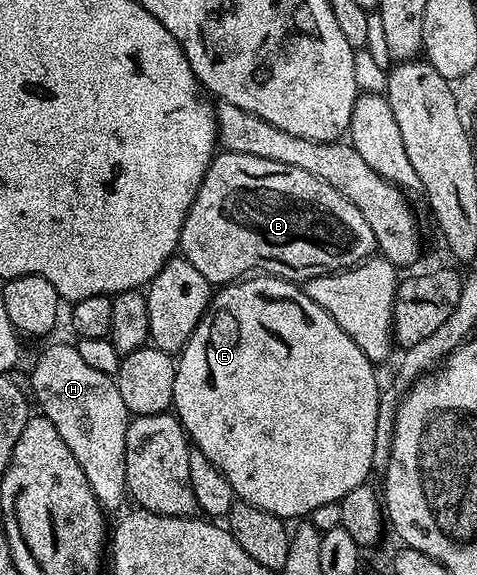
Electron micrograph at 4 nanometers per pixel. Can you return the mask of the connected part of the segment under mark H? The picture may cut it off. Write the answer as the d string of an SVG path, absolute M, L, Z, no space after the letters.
M75 344L52 345L37 359L36 366L32 369L32 393L31 396L34 398L34 401L34 396L36 396L36 401L40 404L39 412L46 419L50 419L50 423L54 423L58 435L62 435L63 441L66 442L66 447L70 447L74 459L78 459L78 467L82 467L82 475L86 475L86 483L90 483L90 491L94 491L94 495L98 499L100 506L106 511L112 511L112 509L118 508L123 501L126 501L126 490L128 487L124 476L126 475L126 431L128 430L130 414L126 403L122 403L122 395L118 395L118 387L116 386L115 380L106 375L102 375L102 371L94 371L94 367L89 367L89 365L82 360L82 355L78 355Z

